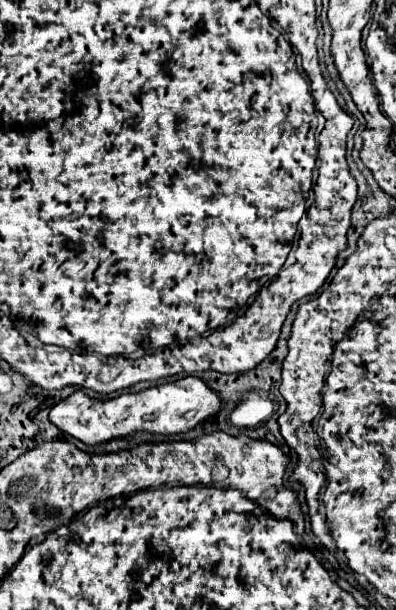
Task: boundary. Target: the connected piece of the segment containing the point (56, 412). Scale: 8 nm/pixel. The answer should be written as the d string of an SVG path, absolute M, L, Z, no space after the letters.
M183 377L173 383L163 383L149 387L139 393L123 393L115 399L93 399L81 389L71 393L67 399L57 403L49 419L65 433L81 439L87 445L99 445L115 437L127 437L135 431L149 431L161 435L185 433L203 423L207 417L217 415L223 409L225 401L199 377Z

